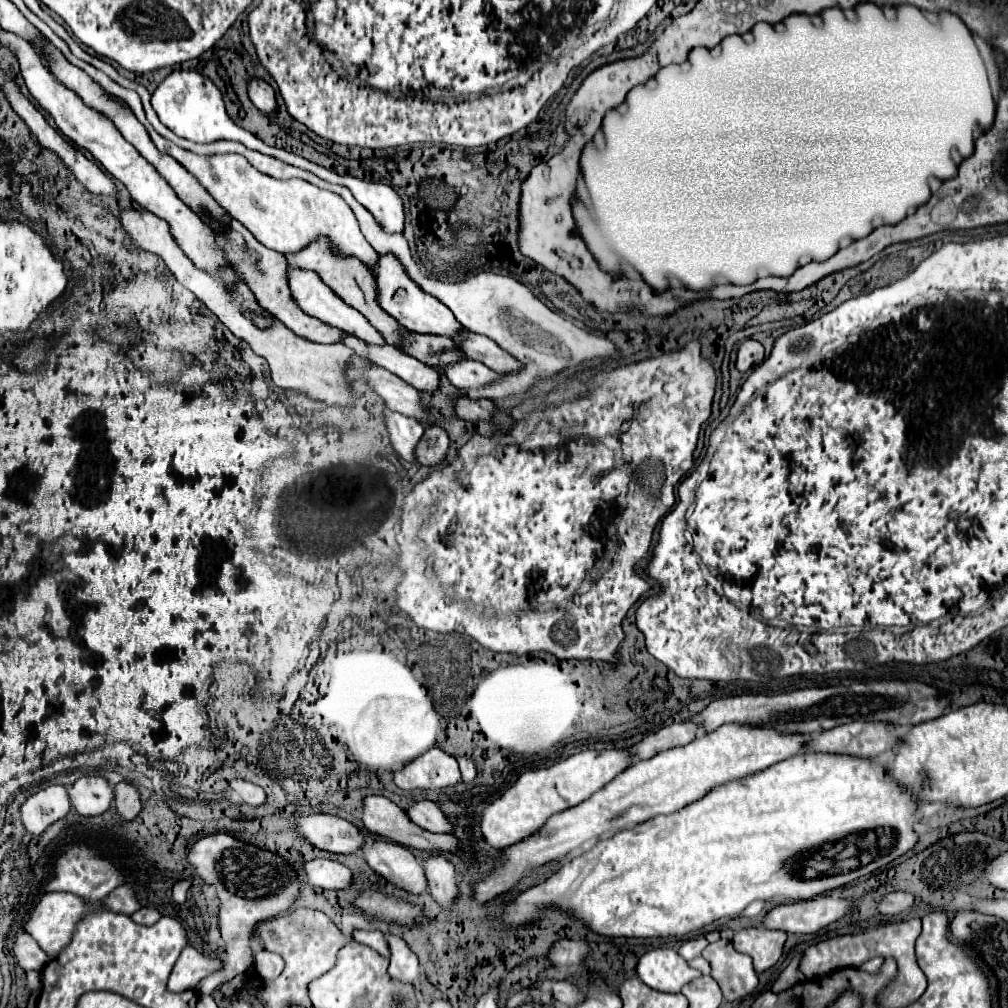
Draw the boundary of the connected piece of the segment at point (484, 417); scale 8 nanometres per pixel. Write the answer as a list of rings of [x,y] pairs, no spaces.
[[[460,397],[456,401],[456,415],[466,421],[492,421],[494,413],[496,413],[496,405],[488,399],[474,401],[468,397]]]

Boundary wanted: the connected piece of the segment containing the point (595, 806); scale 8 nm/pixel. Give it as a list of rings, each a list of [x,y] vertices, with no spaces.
[[[732,723],[718,727],[716,731],[704,733],[688,745],[668,749],[646,761],[638,761],[584,803],[552,815],[538,835],[530,835],[528,839],[504,849],[502,867],[496,873],[488,875],[484,881],[474,883],[476,899],[490,901],[492,897],[510,891],[526,871],[540,867],[548,861],[562,859],[566,853],[580,847],[584,841],[606,835],[608,831],[634,827],[656,815],[680,811],[682,807],[702,799],[714,787],[744,779],[746,775],[754,775],[778,761],[798,755],[806,749],[804,743],[804,735],[778,733],[772,727]]]

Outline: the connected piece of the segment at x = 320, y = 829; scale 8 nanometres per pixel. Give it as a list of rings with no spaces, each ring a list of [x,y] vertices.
[[[318,813],[298,817],[294,829],[314,847],[330,853],[360,853],[364,845],[364,835],[360,829],[354,823],[334,815]]]

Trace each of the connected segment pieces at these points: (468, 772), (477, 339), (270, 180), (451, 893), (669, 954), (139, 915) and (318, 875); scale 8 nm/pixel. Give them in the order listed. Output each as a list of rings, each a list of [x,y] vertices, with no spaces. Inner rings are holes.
[[[458,757],[458,763],[460,763],[460,771],[462,771],[464,783],[474,781],[474,777],[476,777],[476,767],[474,767],[472,759],[468,759],[468,757]]]
[[[474,333],[472,339],[468,339],[468,343],[460,343],[460,347],[464,347],[464,351],[468,351],[470,359],[484,363],[486,367],[490,367],[492,371],[496,371],[500,375],[512,375],[522,369],[522,363],[516,357],[512,357],[510,353],[500,349],[492,339],[484,337],[484,335]]]
[[[86,63],[86,67],[82,65],[82,69],[98,83],[102,85],[110,95],[124,99],[124,103],[134,111],[134,115],[138,117],[138,121],[146,127],[146,131],[150,133],[154,145],[162,151],[172,155],[180,165],[184,165],[196,179],[200,179],[200,183],[206,187],[206,191],[226,209],[230,211],[230,215],[240,221],[248,231],[252,231],[252,235],[256,235],[256,239],[260,239],[260,243],[264,243],[268,249],[280,251],[284,255],[288,253],[296,253],[302,251],[304,247],[308,247],[310,243],[318,241],[320,237],[326,237],[330,241],[330,247],[336,255],[348,255],[348,257],[356,257],[360,259],[364,265],[372,267],[372,271],[376,271],[378,265],[378,255],[376,251],[368,245],[368,241],[364,239],[358,221],[352,213],[352,209],[346,205],[346,201],[330,191],[318,189],[308,181],[300,181],[300,179],[288,179],[288,181],[278,181],[274,177],[268,177],[264,173],[260,173],[258,169],[254,169],[246,157],[242,155],[234,155],[234,153],[226,153],[226,155],[212,155],[212,157],[204,157],[204,155],[196,155],[190,153],[178,145],[174,145],[172,141],[164,139],[162,135],[158,135],[142,109],[140,97],[136,91],[132,89],[124,89],[118,83],[114,83],[106,73],[102,73],[100,69],[92,67]]]
[[[430,855],[430,859],[424,863],[424,871],[426,871],[428,891],[430,891],[432,899],[436,903],[440,903],[440,907],[444,907],[444,909],[452,907],[460,895],[454,865],[448,863],[440,855]]]
[[[654,949],[644,953],[636,965],[638,977],[652,989],[664,993],[678,993],[686,983],[700,977],[674,949]]]
[[[144,907],[144,909],[140,909],[140,911],[136,911],[136,913],[132,915],[132,919],[134,919],[136,923],[140,923],[140,925],[154,925],[160,917],[162,917],[162,915],[160,915],[156,909],[148,909],[148,907]]]
[[[314,859],[306,863],[304,873],[314,887],[346,889],[352,883],[352,871],[334,859]]]

